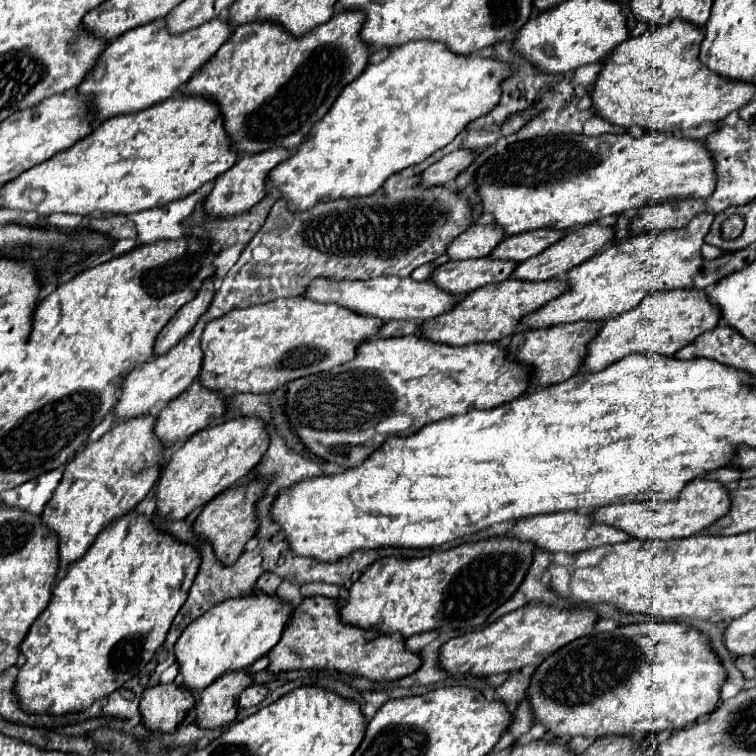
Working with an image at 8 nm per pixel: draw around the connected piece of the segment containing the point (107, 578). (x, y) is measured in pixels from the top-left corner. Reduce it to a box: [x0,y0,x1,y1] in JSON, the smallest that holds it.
[16,511,200,715]

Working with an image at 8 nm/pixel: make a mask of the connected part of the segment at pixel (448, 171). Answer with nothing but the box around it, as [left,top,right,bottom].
[422,149,476,185]

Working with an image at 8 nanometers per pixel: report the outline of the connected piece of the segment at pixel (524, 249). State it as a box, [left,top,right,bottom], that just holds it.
[492,229,562,261]

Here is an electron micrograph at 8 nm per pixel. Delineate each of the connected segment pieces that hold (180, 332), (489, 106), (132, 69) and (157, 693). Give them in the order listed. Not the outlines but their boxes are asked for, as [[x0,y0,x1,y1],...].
[[154,279,214,355],[270,41,512,211],[78,19,234,121],[140,681,194,733]]

